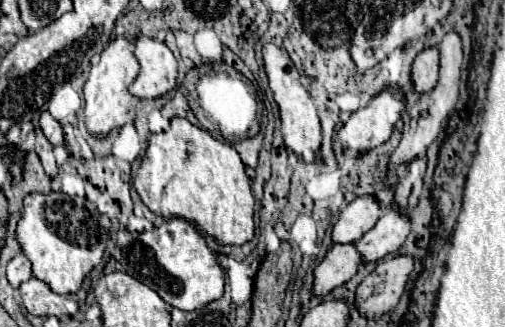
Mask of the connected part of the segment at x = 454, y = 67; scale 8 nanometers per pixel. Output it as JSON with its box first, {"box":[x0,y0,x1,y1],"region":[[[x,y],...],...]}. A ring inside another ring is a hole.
{"box":[385,31,463,185],"region":[[[449,31],[443,37],[443,41],[439,45],[439,51],[441,51],[439,83],[429,93],[423,93],[421,99],[419,99],[419,103],[417,103],[417,107],[415,107],[415,113],[409,113],[409,121],[403,127],[403,139],[401,139],[397,151],[391,155],[391,165],[387,169],[385,185],[399,181],[397,167],[401,163],[409,163],[409,161],[413,161],[415,157],[419,157],[419,155],[423,155],[427,151],[427,147],[431,145],[431,141],[437,137],[443,119],[449,115],[449,111],[455,107],[455,103],[459,99],[459,79],[461,79],[461,63],[463,63],[463,41],[461,41],[459,33],[457,31]]]}

